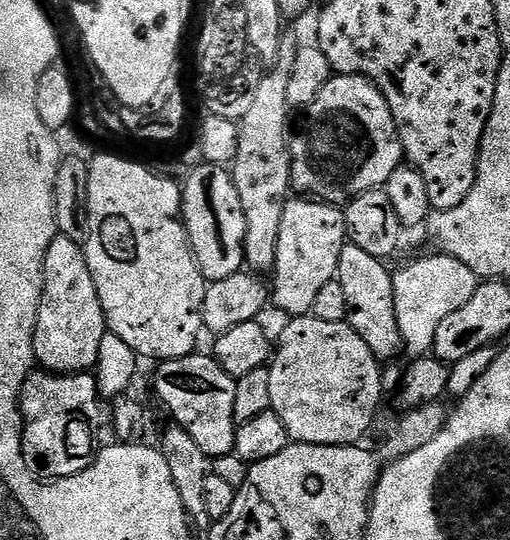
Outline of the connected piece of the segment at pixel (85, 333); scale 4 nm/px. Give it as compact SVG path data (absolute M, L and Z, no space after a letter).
M59 234L52 239L44 259L44 286L36 319L33 359L45 371L60 375L91 371L98 358L104 311L102 302L98 302L98 290L92 288L94 278L81 245Z

